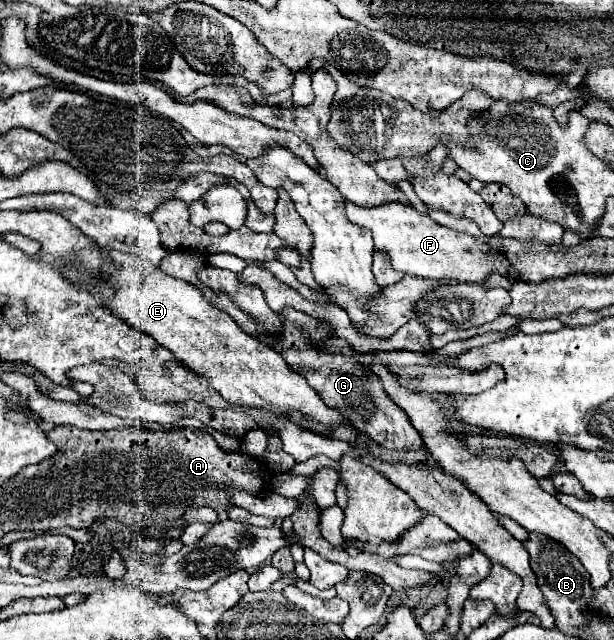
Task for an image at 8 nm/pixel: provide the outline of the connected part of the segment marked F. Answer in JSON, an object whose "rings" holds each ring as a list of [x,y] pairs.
{"rings":[[[346,202],[346,216],[374,234],[376,248],[384,250],[390,256],[392,268],[402,274],[412,274],[418,278],[434,278],[434,280],[456,280],[460,284],[474,282],[484,284],[490,274],[508,276],[510,262],[504,256],[494,254],[486,244],[476,238],[456,232],[452,228],[440,226],[432,218],[420,214],[414,206],[406,206],[400,202],[390,202],[378,208],[360,208]]]}

